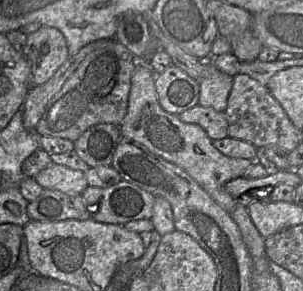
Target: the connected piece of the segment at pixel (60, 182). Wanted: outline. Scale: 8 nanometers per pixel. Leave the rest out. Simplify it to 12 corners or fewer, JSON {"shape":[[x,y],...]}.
{"shape":[[55,163],[34,179],[44,189],[82,194],[85,173]]}

